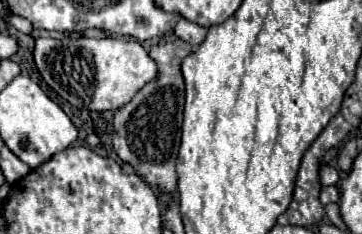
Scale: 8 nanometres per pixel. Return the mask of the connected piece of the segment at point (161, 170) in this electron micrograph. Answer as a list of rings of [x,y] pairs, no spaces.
[[[175,39],[165,45],[153,45],[149,49],[151,59],[155,59],[159,73],[149,81],[137,95],[123,105],[113,119],[113,149],[121,161],[131,163],[133,169],[147,181],[177,199],[177,173],[175,161],[179,151],[179,129],[183,121],[185,105],[185,81],[181,75],[181,61],[193,49],[187,41]]]

